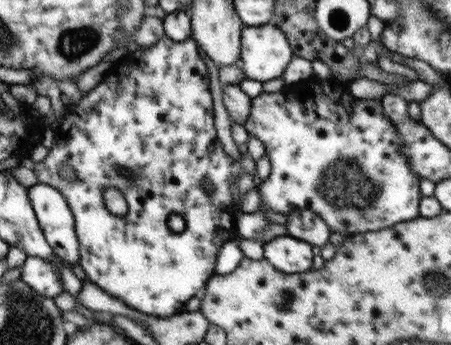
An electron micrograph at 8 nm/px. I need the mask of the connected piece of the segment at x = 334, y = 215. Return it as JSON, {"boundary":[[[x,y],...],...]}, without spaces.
{"boundary":[[[329,75],[327,79],[313,77],[299,86],[286,85],[281,92],[263,92],[251,100],[251,112],[243,126],[249,138],[255,136],[261,140],[272,168],[269,177],[258,188],[260,208],[253,213],[240,211],[236,215],[238,237],[265,244],[261,240],[262,233],[272,223],[265,212],[274,211],[285,216],[296,207],[314,211],[332,233],[347,236],[379,231],[420,216],[420,181],[403,155],[398,129],[383,115],[380,100],[363,100],[353,96],[348,81]]]}

